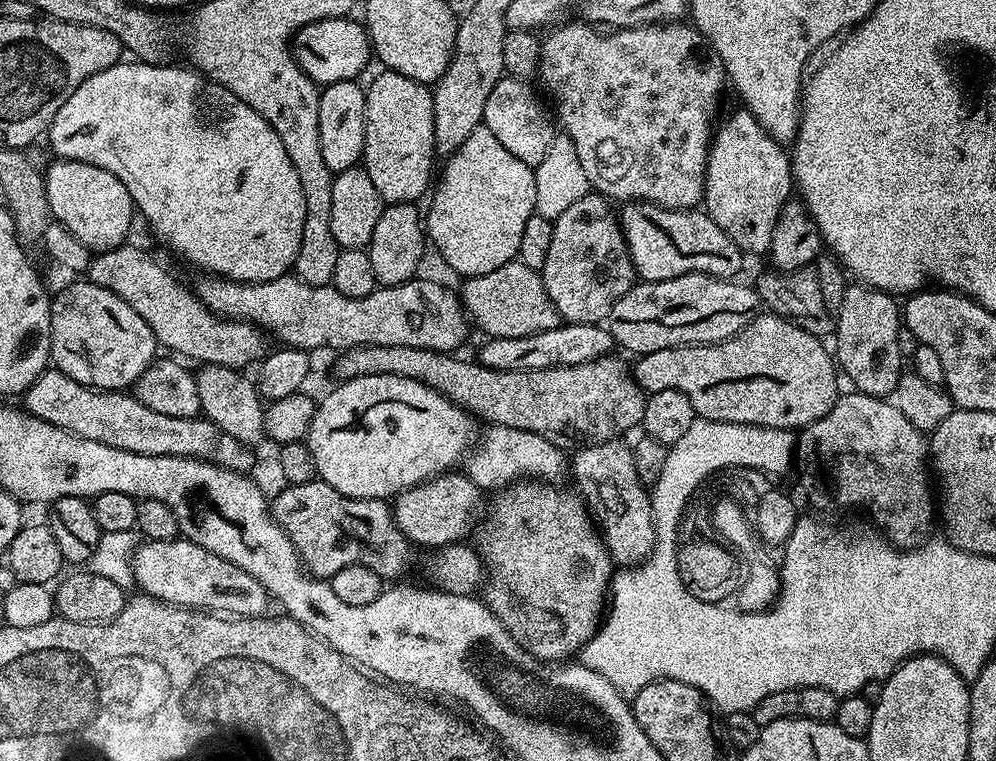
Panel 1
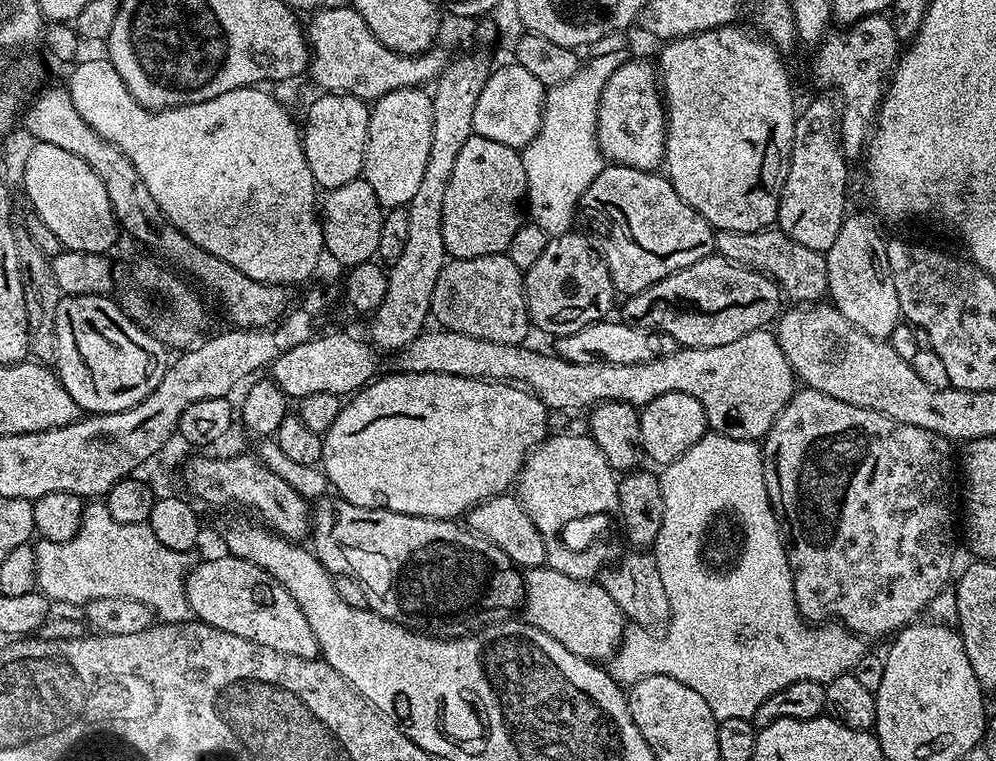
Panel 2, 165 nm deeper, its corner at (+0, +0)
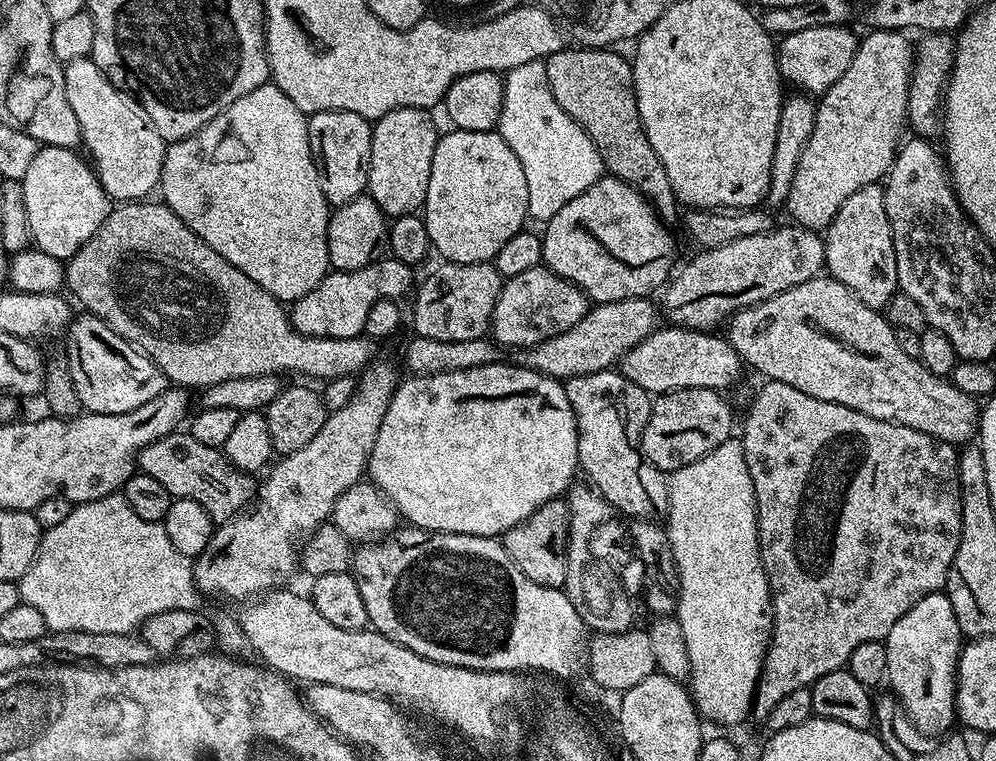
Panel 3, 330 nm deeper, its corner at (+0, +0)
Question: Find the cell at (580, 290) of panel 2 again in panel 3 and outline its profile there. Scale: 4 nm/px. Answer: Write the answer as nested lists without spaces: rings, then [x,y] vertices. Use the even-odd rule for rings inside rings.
[[[546,267],[531,268],[522,274],[509,276],[501,283],[492,315],[490,336],[505,349],[533,348],[554,334],[562,334],[562,330],[570,330],[574,322],[582,322],[589,307],[588,297],[570,281],[563,280]]]

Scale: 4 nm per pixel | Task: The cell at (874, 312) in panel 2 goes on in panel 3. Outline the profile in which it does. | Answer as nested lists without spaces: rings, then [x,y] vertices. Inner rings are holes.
[[[880,184],[862,186],[842,202],[838,214],[830,222],[830,226],[823,233],[824,237],[824,268],[831,279],[842,282],[842,286],[849,288],[852,293],[866,306],[877,310],[887,309],[890,298],[896,295],[900,283],[898,282],[898,266],[894,258],[894,238],[890,234],[890,218],[886,218],[886,198]]]

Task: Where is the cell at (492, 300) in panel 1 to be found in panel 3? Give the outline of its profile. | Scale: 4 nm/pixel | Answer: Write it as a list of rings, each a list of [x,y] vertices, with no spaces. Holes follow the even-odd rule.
[[[495,263],[437,265],[424,285],[415,289],[411,331],[417,336],[438,338],[438,342],[470,342],[470,338],[487,337],[502,283]]]

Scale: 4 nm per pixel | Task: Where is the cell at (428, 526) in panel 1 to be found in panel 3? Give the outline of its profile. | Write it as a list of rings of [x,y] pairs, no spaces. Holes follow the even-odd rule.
[[[557,498],[546,502],[530,518],[518,522],[510,530],[506,530],[502,543],[506,554],[514,558],[514,562],[530,578],[530,582],[538,582],[538,586],[564,588],[568,583],[568,531],[570,530],[570,510],[568,501]]]

